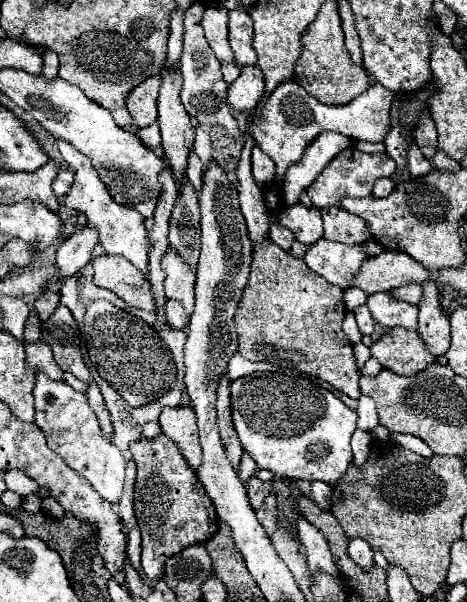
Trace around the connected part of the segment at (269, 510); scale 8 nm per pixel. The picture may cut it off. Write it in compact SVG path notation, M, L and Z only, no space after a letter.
M268 495L262 509L258 509L256 515L262 527L266 529L268 537L272 537L272 533L278 529L278 499L274 495Z

